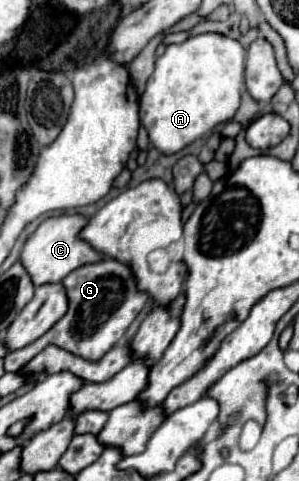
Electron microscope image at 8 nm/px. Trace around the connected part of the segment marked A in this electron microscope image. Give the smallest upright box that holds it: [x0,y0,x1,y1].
[139,33,245,155]

